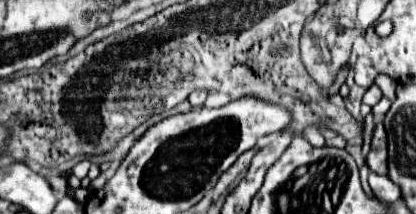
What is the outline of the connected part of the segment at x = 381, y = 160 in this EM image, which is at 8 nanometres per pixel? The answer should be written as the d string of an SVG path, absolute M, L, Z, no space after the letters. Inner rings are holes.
M383 123L375 125L375 135L371 141L371 151L367 155L367 165L371 171L385 175L387 173L387 135Z

